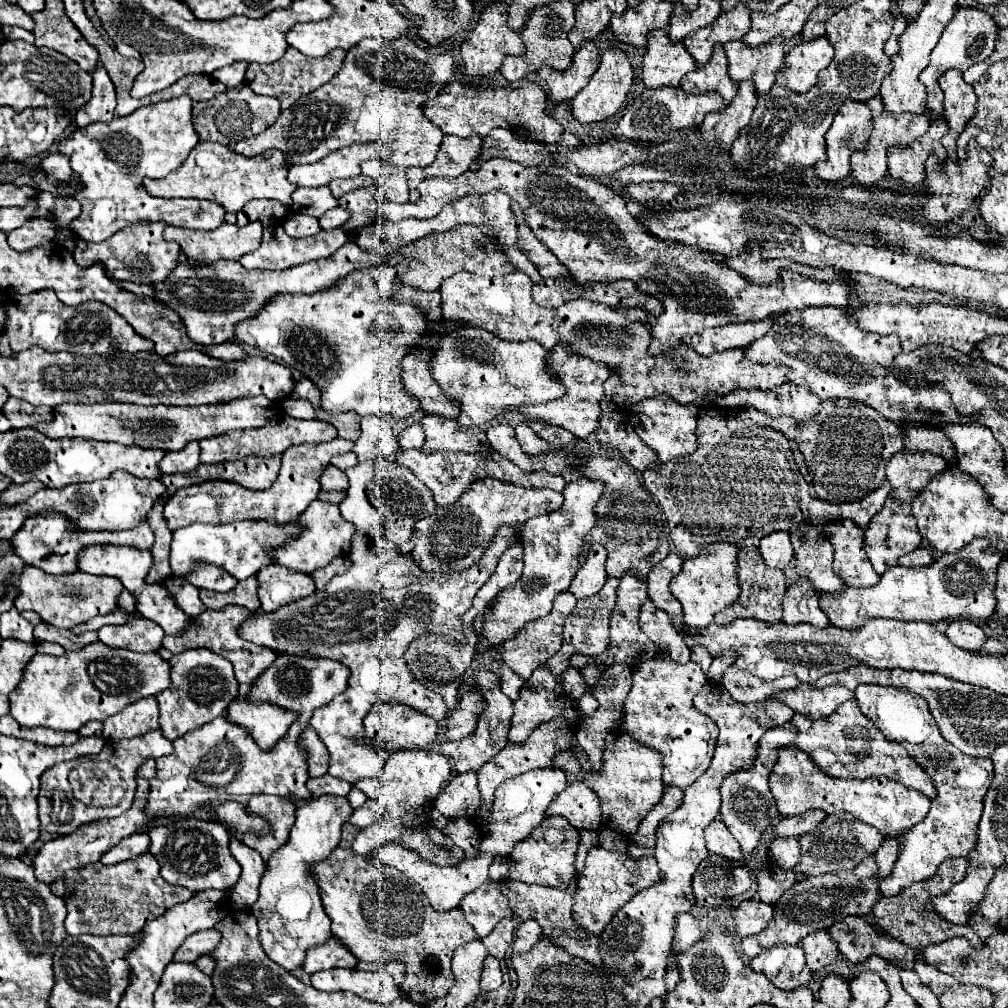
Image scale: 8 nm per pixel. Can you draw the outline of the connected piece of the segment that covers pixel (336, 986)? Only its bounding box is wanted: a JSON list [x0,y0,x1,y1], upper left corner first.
[311,968,401,1004]

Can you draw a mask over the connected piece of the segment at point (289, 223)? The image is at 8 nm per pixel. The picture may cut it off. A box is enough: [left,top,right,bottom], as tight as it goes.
[281,212,321,238]

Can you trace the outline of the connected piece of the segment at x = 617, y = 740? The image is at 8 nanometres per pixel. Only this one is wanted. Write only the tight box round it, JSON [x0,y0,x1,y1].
[583,730,665,836]

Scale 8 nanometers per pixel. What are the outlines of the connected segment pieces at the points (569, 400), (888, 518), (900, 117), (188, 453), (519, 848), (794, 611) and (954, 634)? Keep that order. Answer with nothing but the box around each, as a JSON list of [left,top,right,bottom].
[[521,346,611,438],[865,488,921,574],[851,110,929,188],[159,442,201,474],[507,816,579,896],[783,578,829,628],[945,618,987,652]]

